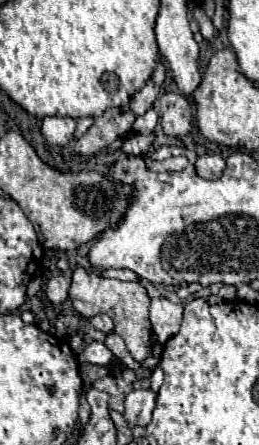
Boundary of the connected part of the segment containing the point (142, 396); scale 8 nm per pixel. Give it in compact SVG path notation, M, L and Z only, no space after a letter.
M149 389L131 391L125 397L125 421L129 427L145 427L151 421L151 413L155 409L155 393Z

